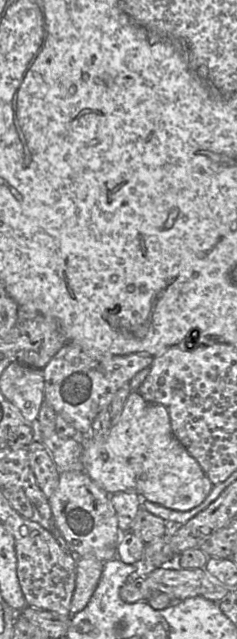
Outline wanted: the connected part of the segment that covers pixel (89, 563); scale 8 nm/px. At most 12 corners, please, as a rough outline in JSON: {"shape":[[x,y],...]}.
{"shape":[[76,560],[76,584],[70,614],[89,603],[104,563]]}

